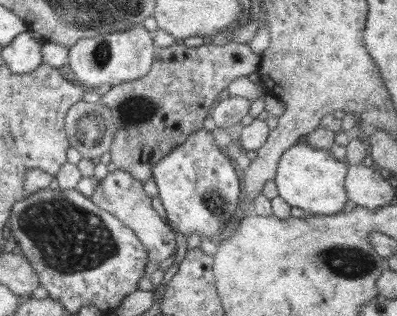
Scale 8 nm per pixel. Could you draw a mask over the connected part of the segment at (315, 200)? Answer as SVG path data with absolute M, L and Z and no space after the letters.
M297 143L281 155L274 181L277 185L278 195L293 208L302 208L307 215L333 215L343 211L345 202L348 200L345 188L347 168L345 163L339 162L333 156L330 149L321 150L310 147L307 143Z

